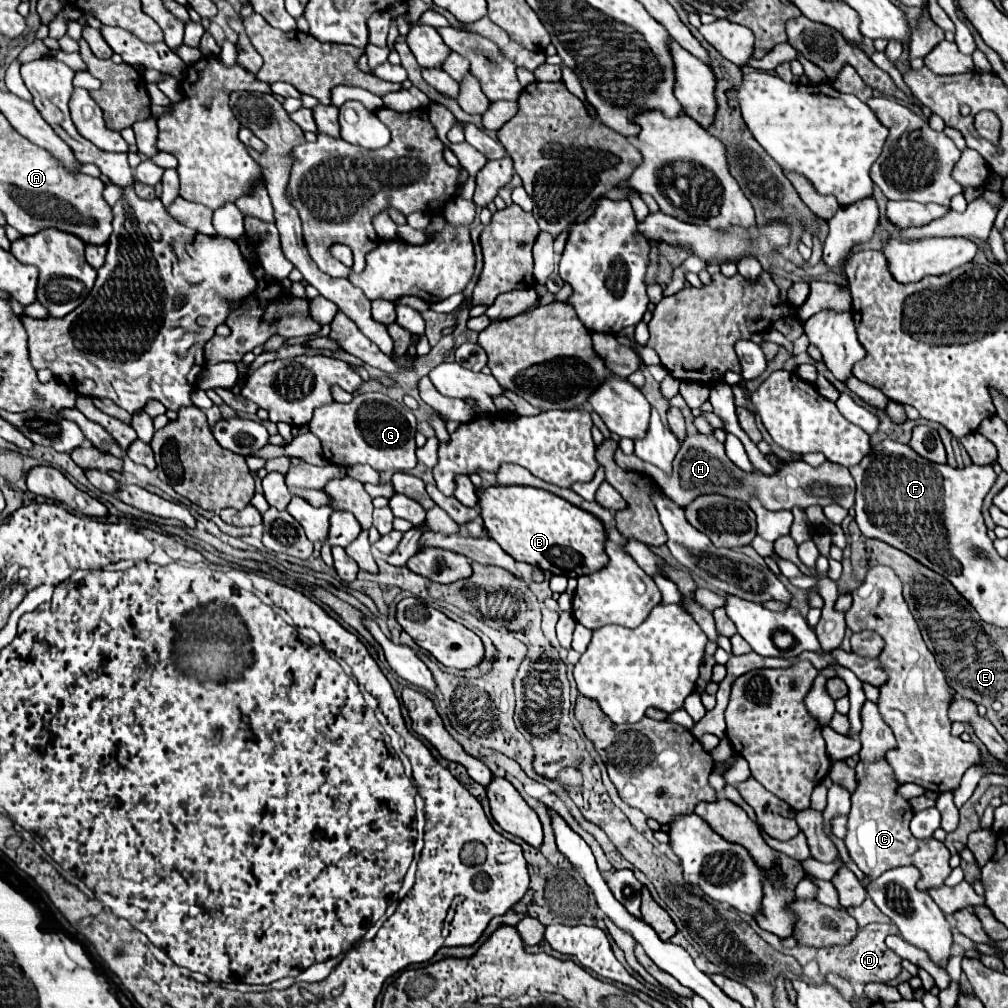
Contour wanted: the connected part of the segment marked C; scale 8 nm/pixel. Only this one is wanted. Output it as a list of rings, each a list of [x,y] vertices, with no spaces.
[[[864,701],[862,711],[862,731],[860,741],[862,749],[859,752],[859,761],[856,765],[858,775],[858,789],[852,793],[852,809],[848,815],[848,835],[844,839],[852,861],[862,869],[865,879],[861,881],[866,888],[870,881],[878,879],[884,871],[914,865],[920,869],[920,889],[932,889],[944,885],[946,877],[952,873],[950,867],[950,851],[944,843],[936,839],[916,839],[910,833],[910,819],[912,819],[912,807],[906,799],[896,795],[898,781],[892,775],[892,769],[886,761],[886,751],[890,747],[896,747],[896,739],[892,729],[884,723],[882,715],[878,713],[876,703]]]

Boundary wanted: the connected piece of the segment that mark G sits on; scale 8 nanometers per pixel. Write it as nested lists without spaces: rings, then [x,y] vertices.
[[[382,393],[354,395],[350,403],[330,403],[314,411],[308,423],[322,443],[322,453],[328,463],[350,467],[368,463],[376,471],[410,471],[416,467],[416,417],[412,411]]]

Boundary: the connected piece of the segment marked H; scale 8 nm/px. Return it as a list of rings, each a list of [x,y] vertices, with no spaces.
[[[702,433],[688,435],[674,459],[674,469],[672,469],[670,477],[664,475],[654,465],[640,461],[636,455],[624,455],[620,449],[616,451],[614,459],[622,469],[628,469],[628,471],[636,469],[640,473],[650,475],[656,483],[660,483],[664,493],[682,507],[686,503],[692,503],[692,499],[696,499],[700,495],[710,495],[710,493],[728,495],[732,499],[740,499],[744,503],[748,503],[748,499],[752,499],[752,495],[756,495],[756,499],[760,499],[760,503],[764,503],[764,507],[770,511],[780,511],[780,509],[790,511],[792,507],[806,509],[810,505],[824,507],[830,503],[838,503],[838,505],[850,509],[854,505],[854,479],[846,467],[824,461],[820,467],[814,469],[804,461],[788,461],[772,475],[760,475],[758,471],[754,471],[754,475],[748,475],[748,471],[740,471],[726,457],[724,443],[716,441],[714,435],[702,435]]]

